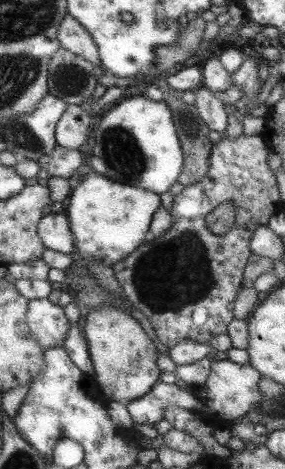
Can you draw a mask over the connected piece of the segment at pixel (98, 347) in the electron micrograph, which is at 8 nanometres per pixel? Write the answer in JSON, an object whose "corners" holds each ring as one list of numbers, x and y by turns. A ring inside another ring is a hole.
{"corners":[[101,303,89,311,83,327,88,345,89,359,93,365,93,378,101,396,108,401,130,402,145,395,159,379,157,349,145,334,139,322,117,305]]}

